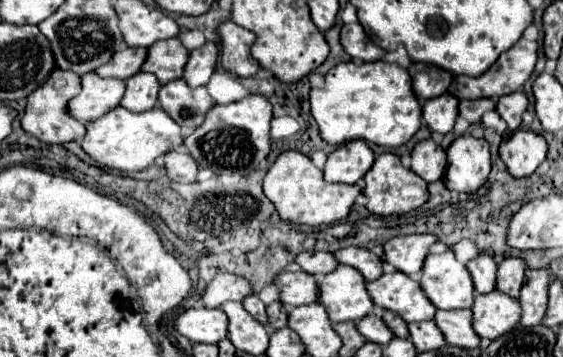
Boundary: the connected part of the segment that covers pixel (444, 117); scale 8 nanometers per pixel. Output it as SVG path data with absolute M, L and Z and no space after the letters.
M442 94L438 98L430 98L430 102L424 102L424 122L432 132L448 134L454 128L456 116L458 116L458 98L454 94Z

